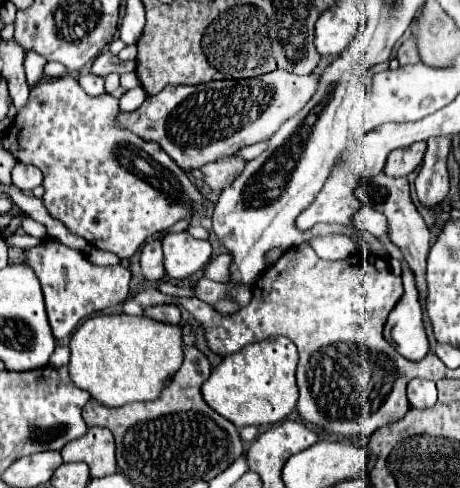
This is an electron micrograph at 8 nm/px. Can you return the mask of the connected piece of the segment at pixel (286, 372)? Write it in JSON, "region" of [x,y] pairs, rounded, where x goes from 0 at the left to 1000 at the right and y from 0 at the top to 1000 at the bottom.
{"region":[[[626,691],[574,695],[548,703],[517,723],[483,736],[474,752],[461,756],[457,773],[439,789],[443,822],[483,855],[504,863],[517,879],[535,871],[587,871],[609,867],[639,838],[648,822],[643,797],[643,744],[648,715]]]}

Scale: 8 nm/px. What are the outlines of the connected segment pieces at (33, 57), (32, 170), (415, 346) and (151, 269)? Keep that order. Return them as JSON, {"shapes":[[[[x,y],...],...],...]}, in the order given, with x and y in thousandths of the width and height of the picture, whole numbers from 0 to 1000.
{"shapes":[[[[57,105],[57,117],[52,117],[52,141],[57,141],[57,162],[61,162],[61,174],[78,174],[96,154],[91,154],[91,141],[96,141],[96,129],[100,121],[87,117],[78,105]]],[[[35,334],[26,346],[26,379],[43,391],[70,391],[91,375],[91,355],[74,338]]],[[[887,547],[874,551],[874,576],[878,576],[878,609],[848,641],[843,662],[835,670],[835,686],[874,732],[891,740],[913,740],[935,719],[935,703],[917,658],[922,641],[909,621],[900,564]]],[[[343,486],[317,494],[304,510],[304,547],[309,564],[322,576],[348,576],[357,568],[357,543],[352,543],[352,498]]]]}

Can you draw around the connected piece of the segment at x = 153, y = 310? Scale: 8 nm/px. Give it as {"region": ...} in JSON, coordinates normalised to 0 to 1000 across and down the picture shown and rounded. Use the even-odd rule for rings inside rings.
{"region":[[[335,625],[313,633],[313,645],[339,658],[361,658],[361,662],[391,662],[391,633],[383,625]]]}

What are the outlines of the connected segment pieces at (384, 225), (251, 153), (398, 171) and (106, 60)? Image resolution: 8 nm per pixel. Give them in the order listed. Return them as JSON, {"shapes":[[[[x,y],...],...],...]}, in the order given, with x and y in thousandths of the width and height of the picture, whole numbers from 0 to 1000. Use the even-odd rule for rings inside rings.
{"shapes":[[[[796,420],[774,432],[774,441],[770,441],[770,465],[778,473],[800,473],[813,486],[826,486],[830,477],[843,477],[843,453],[839,453],[839,445],[826,432],[817,432],[809,424],[796,424]]],[[[570,289],[570,293],[557,293],[557,297],[539,297],[539,301],[530,301],[530,305],[522,305],[509,322],[522,322],[526,330],[548,330],[548,326],[557,326],[570,309],[578,305],[578,289]]],[[[913,289],[904,297],[891,297],[883,305],[857,305],[843,318],[835,355],[843,363],[878,363],[878,359],[896,355],[917,334],[922,309],[926,309],[926,293],[922,289]]],[[[222,105],[213,113],[213,121],[204,125],[204,133],[200,133],[200,150],[222,154],[222,158],[230,158],[235,150],[265,154],[265,150],[278,150],[278,145],[291,145],[291,141],[296,141],[296,129],[291,125],[261,125],[239,105]]]]}

